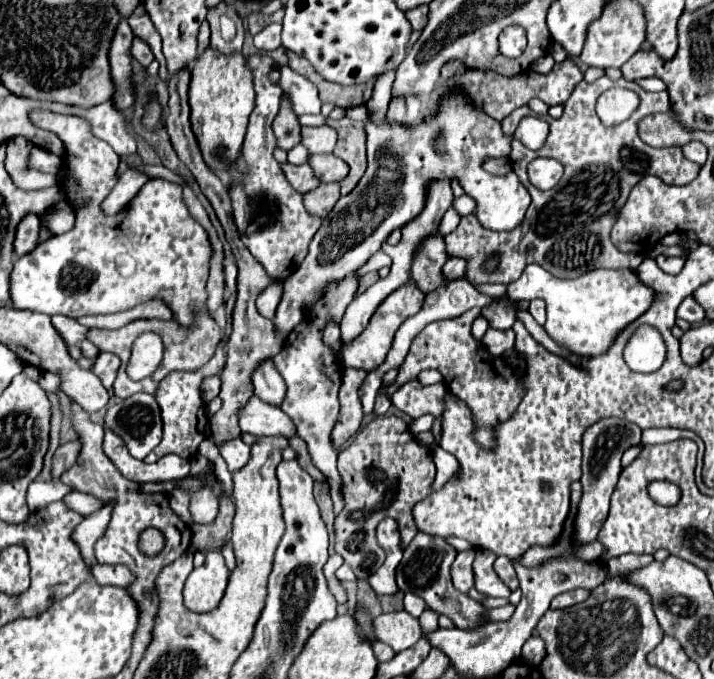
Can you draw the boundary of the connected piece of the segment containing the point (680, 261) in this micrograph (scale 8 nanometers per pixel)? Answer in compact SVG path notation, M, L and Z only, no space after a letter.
M658 255L656 257L656 263L658 267L664 271L664 273L670 273L670 275L678 275L684 267L684 257L664 257L664 255Z

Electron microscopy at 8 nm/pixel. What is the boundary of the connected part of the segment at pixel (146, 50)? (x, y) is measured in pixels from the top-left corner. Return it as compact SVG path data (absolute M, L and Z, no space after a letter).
M134 39L132 55L134 55L134 59L136 59L136 61L140 61L142 65L150 65L150 63L152 63L152 59L154 59L154 55L152 55L150 47L148 47L144 41L140 41L140 39Z

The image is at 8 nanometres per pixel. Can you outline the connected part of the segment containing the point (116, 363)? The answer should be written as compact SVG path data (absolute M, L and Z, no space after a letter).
M100 353L98 355L98 359L94 363L94 373L106 385L106 389L112 387L116 373L118 373L118 367L120 367L120 359L114 353Z

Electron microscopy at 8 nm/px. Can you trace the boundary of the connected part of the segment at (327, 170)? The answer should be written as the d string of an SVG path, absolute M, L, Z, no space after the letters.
M312 155L310 167L314 169L316 177L322 183L342 181L348 175L348 165L342 159L338 159L336 155Z

